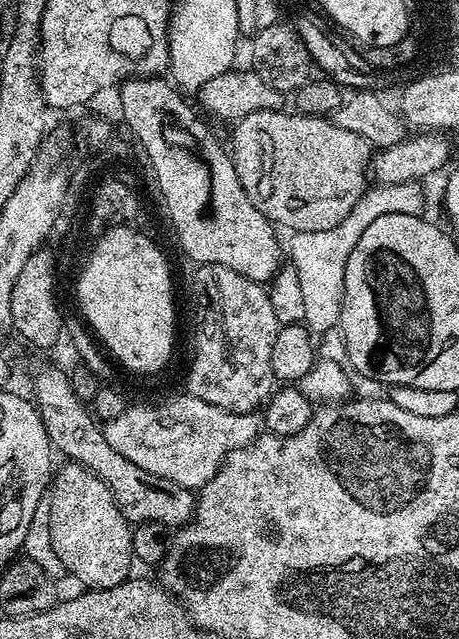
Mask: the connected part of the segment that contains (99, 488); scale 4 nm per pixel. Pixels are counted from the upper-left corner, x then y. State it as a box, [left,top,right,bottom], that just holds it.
[47,462,133,589]

